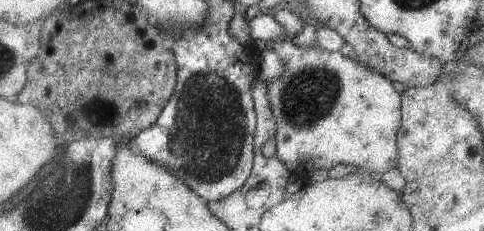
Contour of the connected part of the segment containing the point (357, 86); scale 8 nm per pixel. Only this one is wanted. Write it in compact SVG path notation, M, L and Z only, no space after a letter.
M259 38L253 39L252 46L262 52L266 50L274 50L280 53L280 56L283 57L286 64L285 72L279 79L269 82L268 98L270 99L275 117L277 118L278 123L278 132L276 133L276 150L275 155L281 161L284 161L284 164L288 165L288 168L293 174L300 174L300 177L308 178L311 176L312 172L320 170L320 168L326 168L329 172L333 169L338 168L338 166L359 166L364 170L369 172L375 172L376 174L383 176L389 170L399 166L399 130L402 126L403 119L403 108L402 108L402 96L400 93L396 92L394 88L394 83L391 80L388 80L388 77L385 77L383 74L380 74L378 71L370 69L367 65L358 62L358 60L352 60L352 58L346 57L340 51L329 51L323 49L322 47L307 47L305 45L296 46L292 42L287 40L262 40Z

